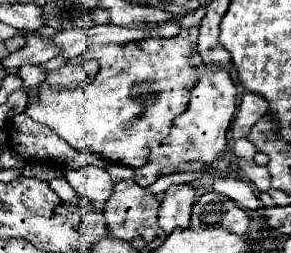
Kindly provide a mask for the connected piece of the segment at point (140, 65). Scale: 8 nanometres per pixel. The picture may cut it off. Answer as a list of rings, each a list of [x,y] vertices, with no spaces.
[[[194,25],[182,29],[176,37],[172,37],[172,41],[164,41],[156,37],[156,41],[144,39],[130,45],[110,43],[89,48],[82,54],[84,60],[96,59],[100,65],[94,81],[90,85],[82,85],[76,89],[52,89],[50,85],[42,83],[38,89],[40,97],[28,103],[26,115],[50,127],[74,149],[96,153],[108,163],[140,169],[148,163],[148,155],[150,155],[148,143],[160,137],[168,137],[174,117],[184,113],[188,107],[188,89],[192,89],[192,85],[196,83],[196,71],[188,65],[188,53],[196,47],[196,37],[198,37],[198,27]]]

